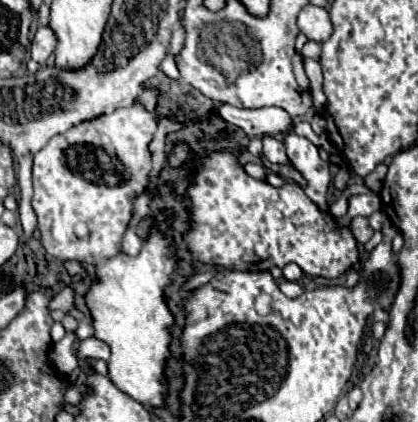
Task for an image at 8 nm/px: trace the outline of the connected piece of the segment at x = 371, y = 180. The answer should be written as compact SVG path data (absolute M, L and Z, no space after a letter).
M381 163L375 167L375 171L371 171L367 177L365 177L365 185L371 189L371 191L379 191L381 189L381 181L385 179L385 173L387 173L387 165Z

